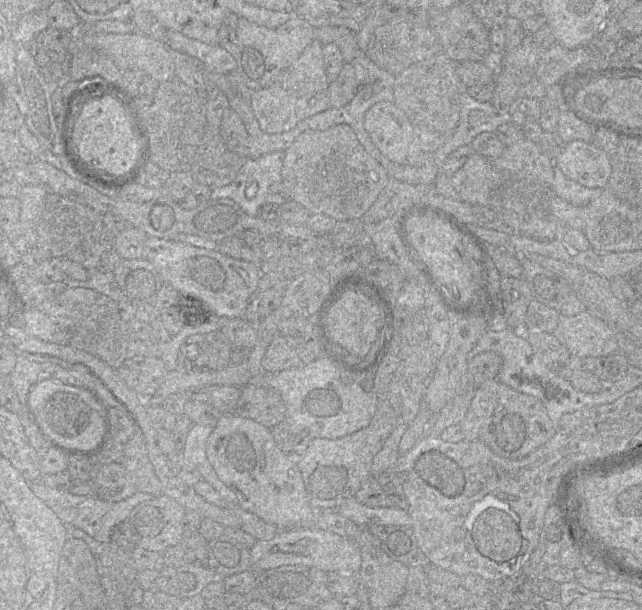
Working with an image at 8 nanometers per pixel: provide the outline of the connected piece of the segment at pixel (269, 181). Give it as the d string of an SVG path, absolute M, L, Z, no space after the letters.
M276 151L247 158L230 185L212 189L211 199L232 199L248 216L259 217L270 187L282 182L284 156L284 151Z

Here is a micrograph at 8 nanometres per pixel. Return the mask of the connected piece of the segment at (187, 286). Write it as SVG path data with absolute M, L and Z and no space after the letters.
M147 237L145 258L154 265L164 283L180 293L181 301L186 299L201 305L207 316L227 319L245 316L248 300L256 291L262 275L261 268L254 263L171 239Z

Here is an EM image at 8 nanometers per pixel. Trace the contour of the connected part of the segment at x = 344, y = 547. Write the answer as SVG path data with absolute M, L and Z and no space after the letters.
M296 528L280 531L270 540L258 540L251 548L251 570L261 572L284 565L306 565L327 573L354 574L361 567L361 550L346 537L315 528Z

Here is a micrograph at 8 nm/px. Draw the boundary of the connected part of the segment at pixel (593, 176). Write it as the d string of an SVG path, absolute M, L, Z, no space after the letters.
M569 142L554 162L567 178L582 186L608 186L612 173L611 157L594 142Z

